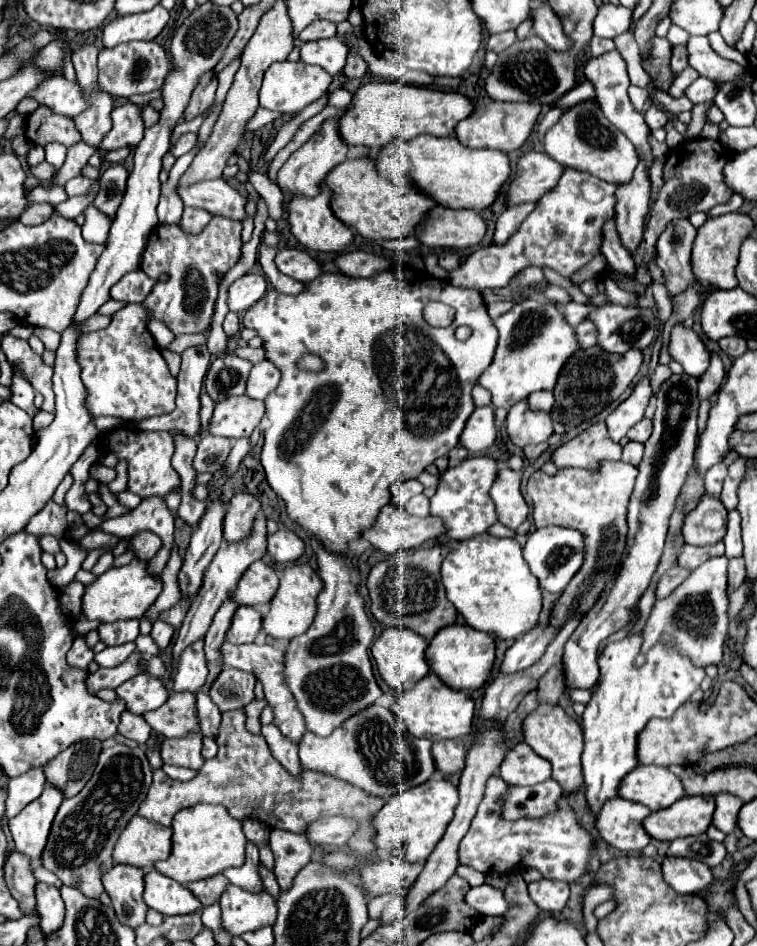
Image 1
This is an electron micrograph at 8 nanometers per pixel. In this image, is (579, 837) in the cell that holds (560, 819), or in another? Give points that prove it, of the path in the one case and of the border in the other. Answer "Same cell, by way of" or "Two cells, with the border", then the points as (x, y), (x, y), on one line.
Same cell, by way of (562, 839)

